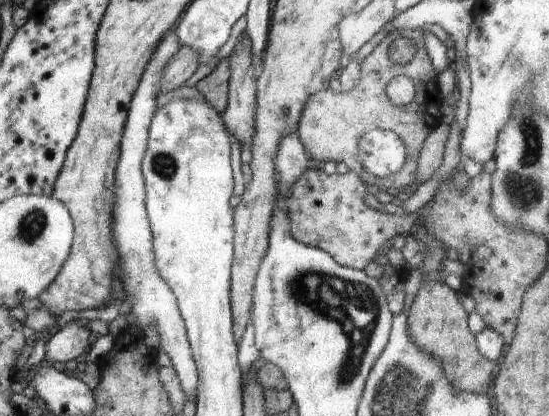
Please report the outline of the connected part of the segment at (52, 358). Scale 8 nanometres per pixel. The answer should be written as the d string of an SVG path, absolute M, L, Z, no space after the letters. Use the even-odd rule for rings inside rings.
M75 319L61 328L45 345L45 360L53 363L67 363L85 352L89 345L89 329L84 319Z

